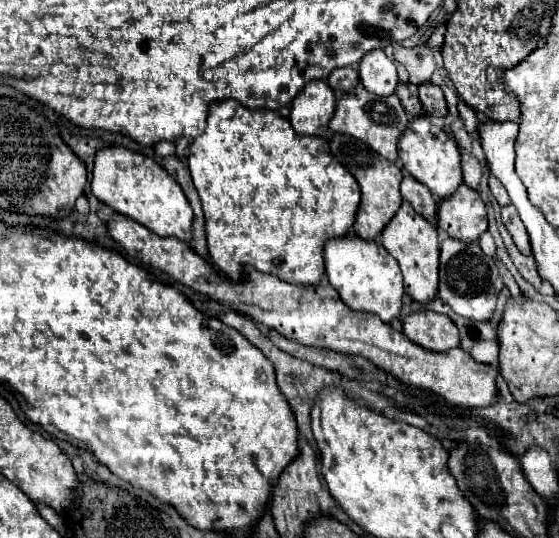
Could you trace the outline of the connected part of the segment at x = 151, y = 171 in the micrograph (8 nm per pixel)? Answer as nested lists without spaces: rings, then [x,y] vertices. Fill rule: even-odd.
[[[107,146],[97,150],[91,190],[97,200],[111,206],[117,214],[129,216],[157,236],[175,236],[185,242],[191,240],[193,210],[189,200],[179,182],[153,158],[125,146]]]

